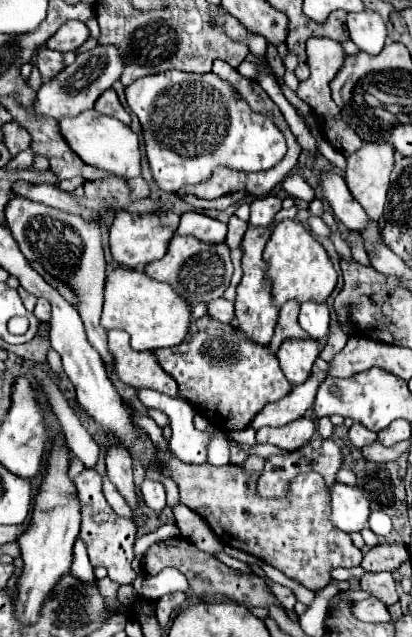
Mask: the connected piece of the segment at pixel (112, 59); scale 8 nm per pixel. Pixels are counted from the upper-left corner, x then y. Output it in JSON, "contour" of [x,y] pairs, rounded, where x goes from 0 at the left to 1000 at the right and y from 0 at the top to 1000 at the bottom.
{"contour":[[[233,72],[218,82],[189,85],[180,100],[160,104],[150,110],[150,116],[131,119],[126,126],[112,126],[102,132],[102,138],[92,141],[87,160],[78,166],[78,176],[92,179],[92,185],[180,185],[189,182],[199,173],[218,173],[233,160],[233,154],[257,141],[272,138],[272,132],[291,122],[296,116],[296,88],[286,85],[286,78],[277,72]]]}

